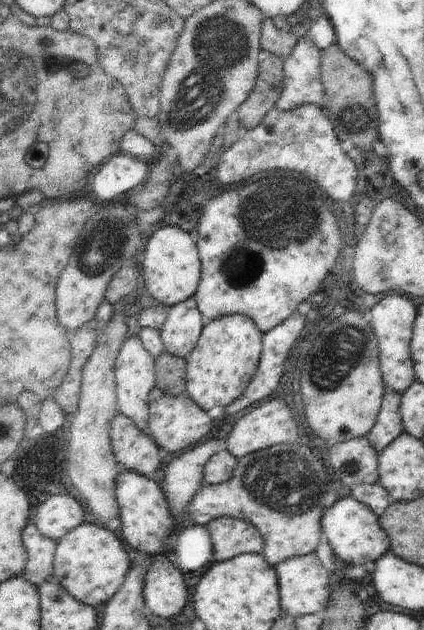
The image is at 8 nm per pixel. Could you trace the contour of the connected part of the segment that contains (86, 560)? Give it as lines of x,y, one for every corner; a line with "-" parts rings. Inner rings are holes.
89,519
58,540
51,581
63,586
75,600
97,609
106,605
121,588
131,565
117,535

